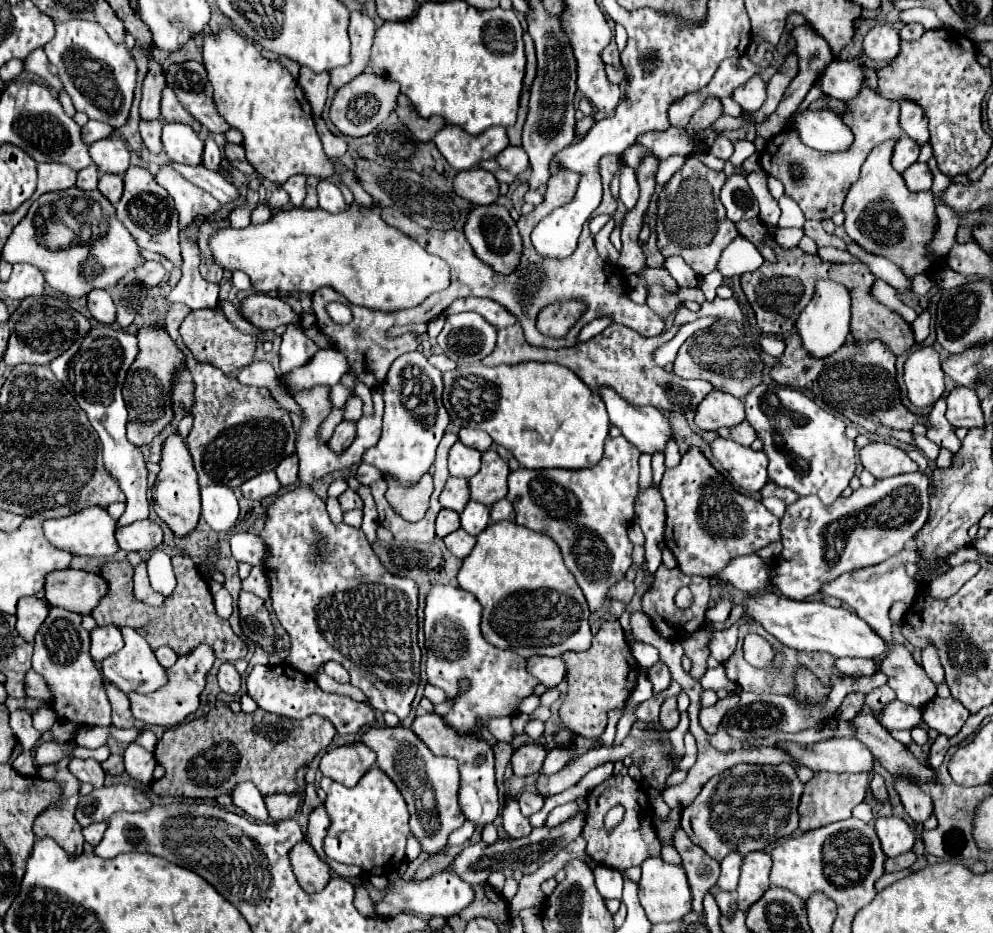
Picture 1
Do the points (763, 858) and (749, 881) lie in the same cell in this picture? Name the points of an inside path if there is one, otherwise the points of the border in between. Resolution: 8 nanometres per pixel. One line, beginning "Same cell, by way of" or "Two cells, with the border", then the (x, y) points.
Same cell, by way of (752, 882)

